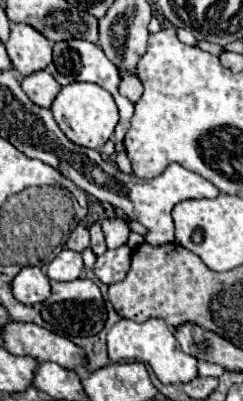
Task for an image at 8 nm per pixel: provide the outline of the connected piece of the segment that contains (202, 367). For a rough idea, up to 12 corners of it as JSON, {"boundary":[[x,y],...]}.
{"boundary":[[200,362],[200,376],[222,376],[222,368],[212,362]]}

